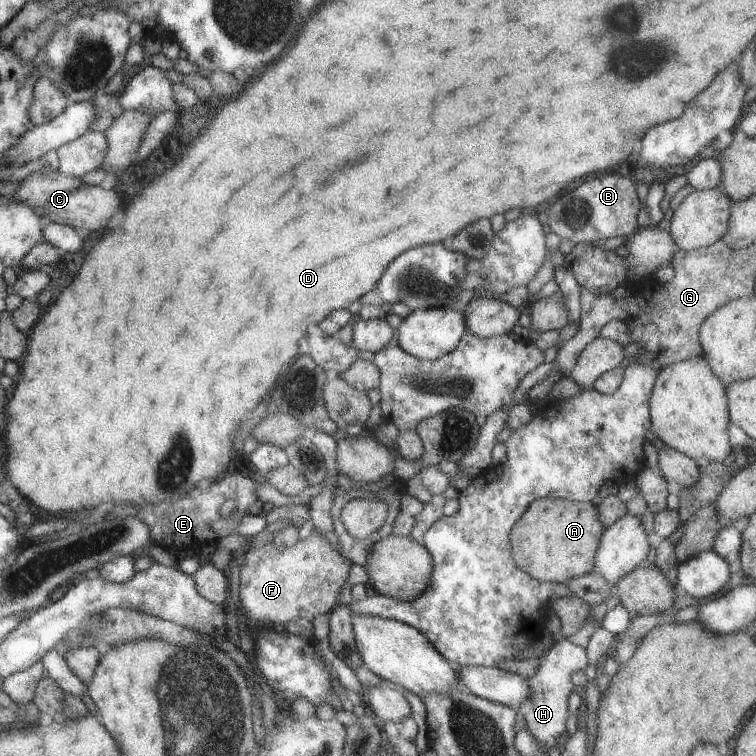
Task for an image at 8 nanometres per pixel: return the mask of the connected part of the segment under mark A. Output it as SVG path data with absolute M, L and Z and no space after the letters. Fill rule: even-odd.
M608 495L598 510L590 502L538 498L509 532L512 558L516 566L532 578L547 583L567 584L574 577L595 567L595 554L605 527L627 513L626 503L618 495Z

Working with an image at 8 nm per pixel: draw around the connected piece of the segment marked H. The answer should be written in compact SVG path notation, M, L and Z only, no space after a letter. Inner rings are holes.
M558 639L539 658L539 666L534 675L526 678L531 695L517 707L521 725L541 744L541 750L550 751L561 744L562 734L566 731L568 718L568 696L572 694L573 682L571 676L579 670L584 670L588 664L587 654L583 648L570 642Z

